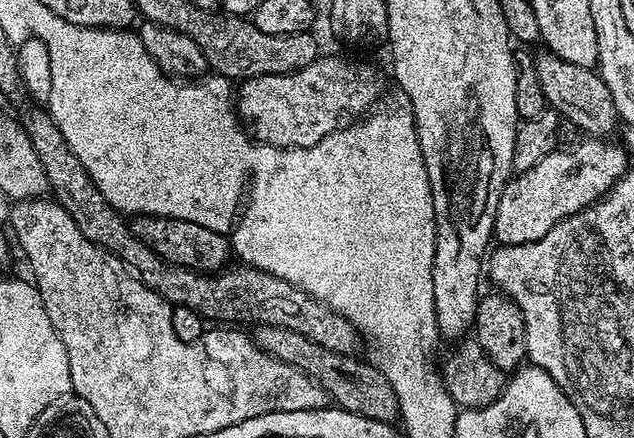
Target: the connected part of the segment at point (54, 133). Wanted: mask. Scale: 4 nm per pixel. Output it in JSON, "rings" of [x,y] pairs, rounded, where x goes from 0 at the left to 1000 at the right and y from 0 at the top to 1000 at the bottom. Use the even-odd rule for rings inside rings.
{"rings":[[[50,247],[35,263],[38,299],[54,329],[54,347],[60,347],[60,365],[66,365],[66,384],[73,384],[73,411],[80,450],[93,461],[104,484],[129,521],[129,539],[151,562],[172,571],[183,589],[191,589],[197,607],[219,635],[230,658],[249,667],[259,687],[271,699],[306,703],[325,731],[341,740],[385,740],[397,735],[404,744],[443,744],[457,758],[470,758],[483,767],[495,785],[514,795],[521,804],[560,811],[565,765],[549,726],[508,694],[495,676],[464,658],[464,648],[451,648],[438,630],[426,621],[413,621],[401,607],[372,603],[345,621],[317,621],[292,607],[276,607],[251,589],[224,548],[208,537],[197,491],[155,438],[148,411],[129,384],[129,365],[110,347],[110,329],[104,329],[104,311],[91,301],[91,283],[85,283],[82,263],[69,247]]]}

